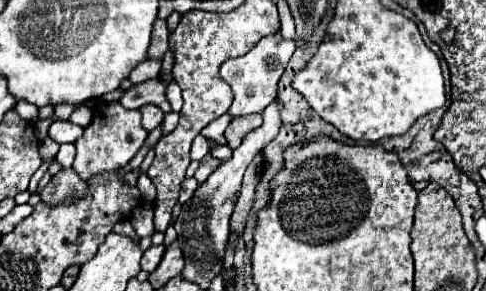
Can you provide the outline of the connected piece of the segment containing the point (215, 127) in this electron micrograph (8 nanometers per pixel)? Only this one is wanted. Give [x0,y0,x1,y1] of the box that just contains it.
[201,114,232,145]

